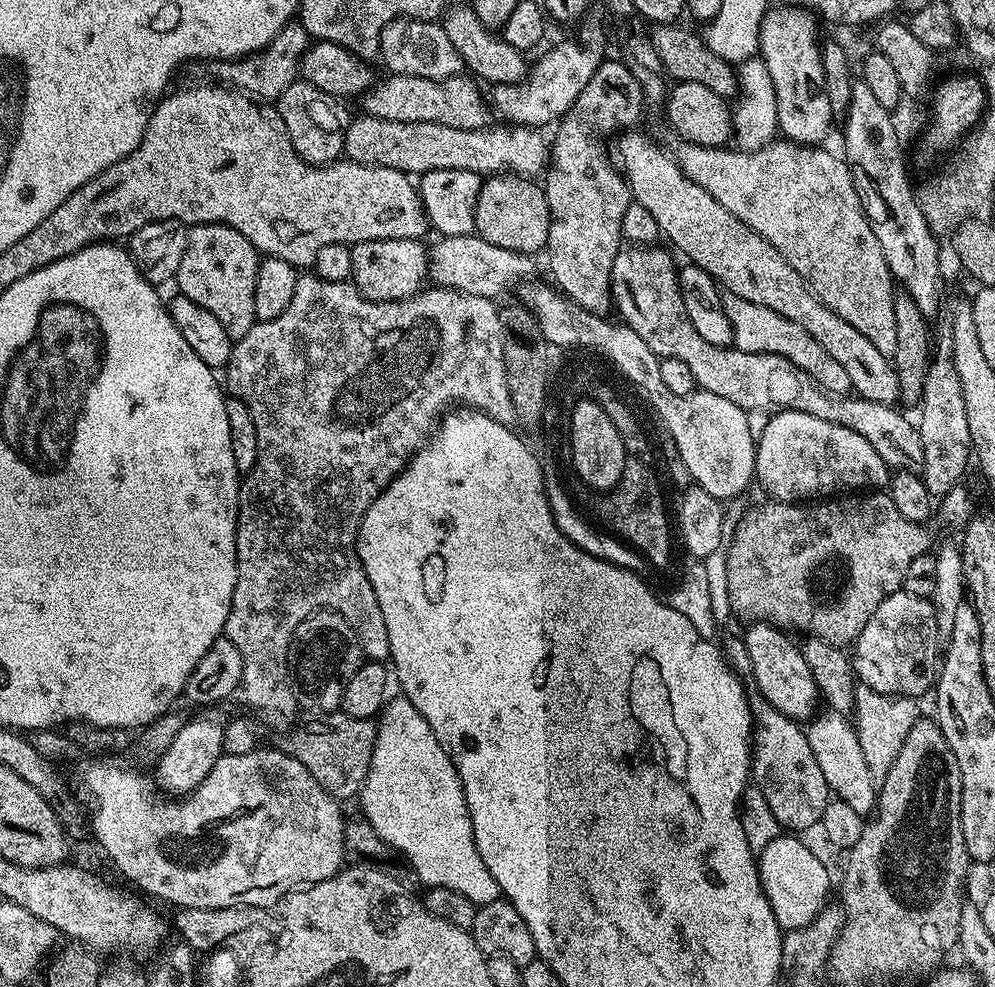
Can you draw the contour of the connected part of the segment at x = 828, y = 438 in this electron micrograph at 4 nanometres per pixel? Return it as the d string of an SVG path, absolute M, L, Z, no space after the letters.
M778 412L772 420L763 425L756 442L756 474L755 479L769 492L773 501L781 504L812 502L817 498L836 494L839 488L848 490L884 490L890 479L890 469L878 458L874 446L862 438L862 434L854 434L854 430L846 430L846 426L838 426L834 422L822 422L822 418L814 418L814 414L801 412Z

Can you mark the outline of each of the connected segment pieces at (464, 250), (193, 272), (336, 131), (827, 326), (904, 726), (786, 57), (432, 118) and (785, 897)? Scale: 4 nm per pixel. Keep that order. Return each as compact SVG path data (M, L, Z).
M475 234L446 236L437 241L428 253L428 280L437 288L454 288L457 292L497 298L514 284L535 277L532 275L536 272L537 257L527 252L502 250L502 246L494 246Z
M193 224L188 228L188 245L174 284L180 287L179 295L210 310L235 342L258 323L254 314L254 282L261 259L261 253L238 230L225 224Z
M298 78L274 102L282 122L290 134L294 150L308 164L323 166L334 164L344 156L344 131L348 129L350 115L343 99L331 96L310 82Z
M640 130L625 131L620 138L615 155L633 201L646 206L654 222L658 222L661 237L665 241L668 239L673 244L671 247L685 256L683 259L687 263L706 270L727 295L766 306L774 310L774 314L782 314L782 318L790 318L790 322L802 326L802 330L806 330L806 334L810 334L810 338L814 338L814 342L818 342L818 346L822 346L822 350L846 370L855 395L870 402L890 405L899 401L898 374L891 359L884 356L882 350L877 350L866 334L854 330L846 318L838 318L830 306L823 304L805 284L802 274L798 274L798 270L794 270L794 266L790 266L790 262L786 262L766 238L750 230L746 222L734 218L722 202L714 202L698 182L690 182L690 178L682 174L671 151L663 152Z
M857 687L854 727L863 757L866 758L870 774L876 782L884 781L890 766L894 766L894 758L898 758L898 750L902 750L906 742L906 734L910 734L910 726L921 719L922 712L916 704L919 703L911 696L887 696L878 690Z
M801 6L765 11L763 17L758 56L766 62L770 82L774 82L779 135L793 144L823 145L834 117L826 94L826 74L822 70L822 40L816 37L817 17Z
M461 74L451 76L445 80L431 80L430 78L418 78L417 76L387 77L389 80L373 83L372 87L359 97L363 115L374 118L386 118L390 122L434 122L442 126L454 126L462 130L474 130L485 127L484 108L486 112L486 96L483 91L479 92L477 81L471 75Z
M782 834L758 853L760 885L781 930L806 927L830 900L828 868L799 838L796 834Z

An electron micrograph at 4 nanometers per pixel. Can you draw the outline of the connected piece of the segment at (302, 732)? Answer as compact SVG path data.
M339 710L327 714L316 714L305 724L297 723L288 736L286 751L293 756L338 802L345 802L359 797L360 788L366 782L366 774L370 770L370 758L374 752L374 738L376 737L376 720L359 720L350 718Z

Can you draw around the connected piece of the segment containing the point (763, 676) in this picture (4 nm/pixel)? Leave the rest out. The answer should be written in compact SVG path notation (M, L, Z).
M752 622L745 628L748 629L742 632L742 639L752 667L751 679L756 679L755 691L763 695L770 706L792 721L811 721L817 711L818 693L810 674L810 666L806 666L806 658L802 658L800 653L800 644L792 641L785 629L774 624Z

